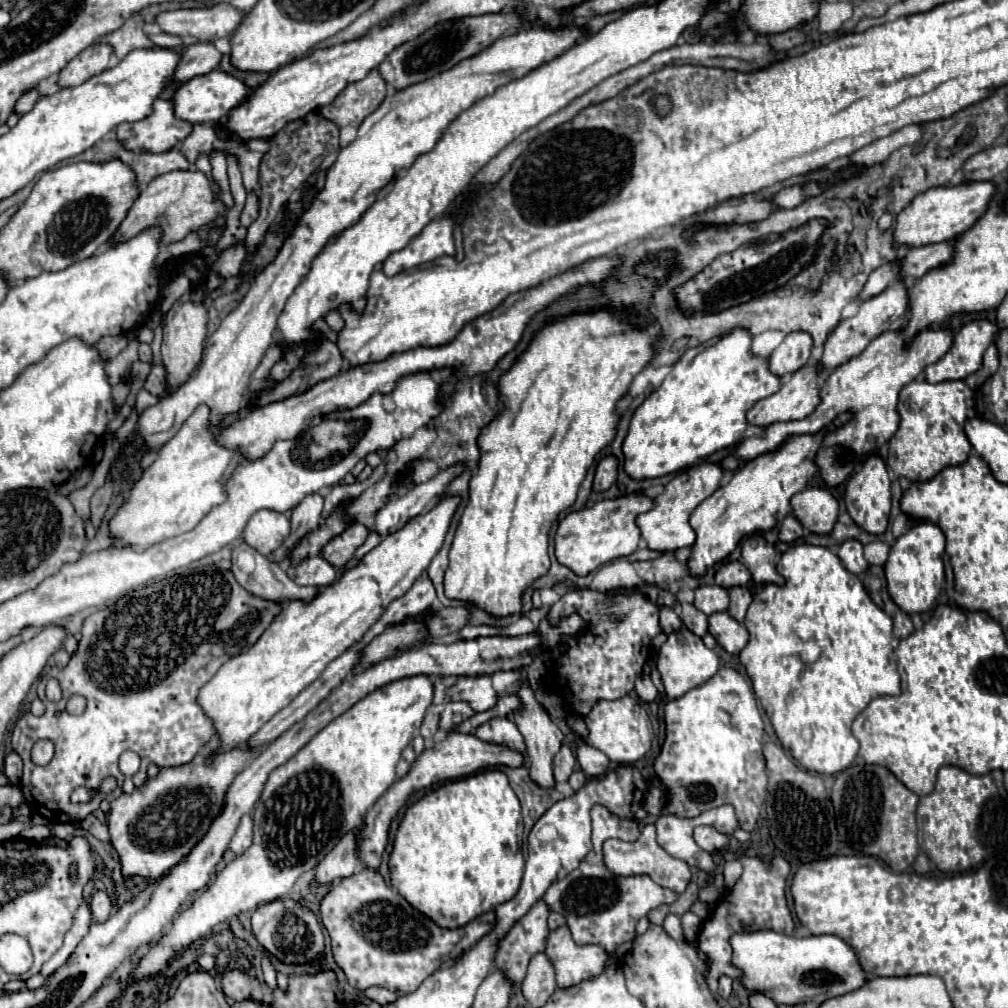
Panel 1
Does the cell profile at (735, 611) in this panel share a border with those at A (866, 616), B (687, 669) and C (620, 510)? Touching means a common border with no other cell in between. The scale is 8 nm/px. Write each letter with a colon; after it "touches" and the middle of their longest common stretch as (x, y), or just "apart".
A: touches (747, 608)
B: apart
C: apart

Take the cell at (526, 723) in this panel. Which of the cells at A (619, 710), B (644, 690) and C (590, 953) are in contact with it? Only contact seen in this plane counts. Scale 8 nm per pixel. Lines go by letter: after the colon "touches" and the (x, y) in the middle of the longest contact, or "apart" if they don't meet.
A: apart
B: apart
C: apart

